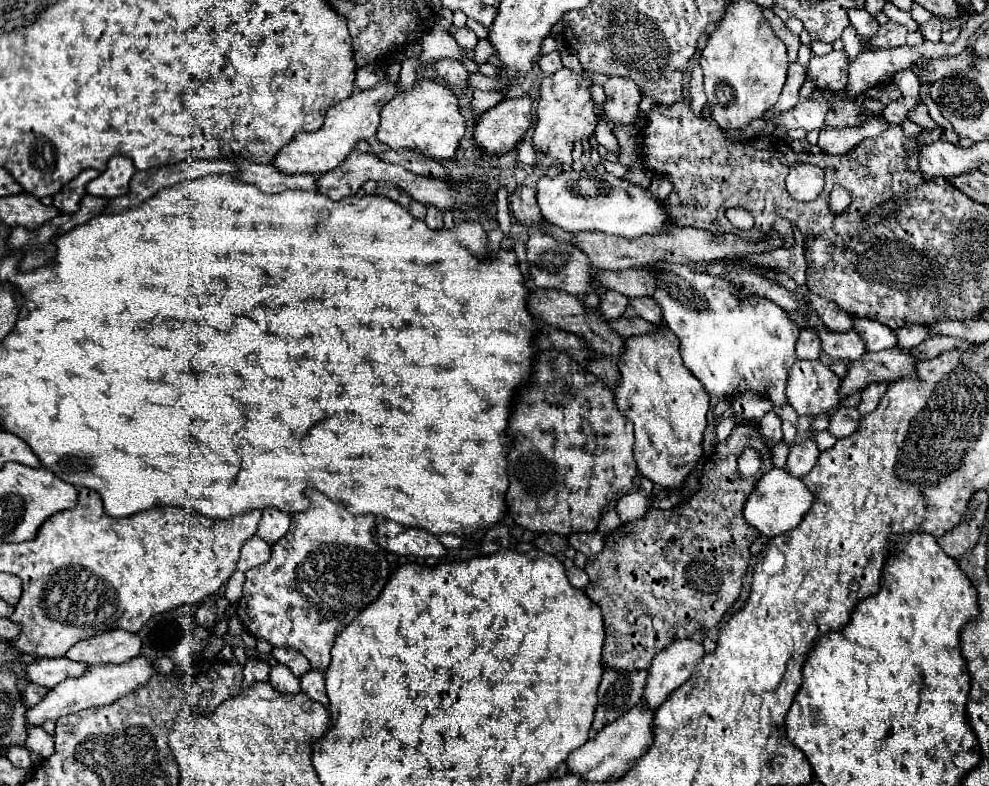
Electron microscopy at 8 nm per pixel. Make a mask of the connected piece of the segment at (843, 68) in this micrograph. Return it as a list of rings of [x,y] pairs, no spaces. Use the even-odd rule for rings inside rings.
[[[832,51],[822,57],[812,57],[806,69],[806,77],[816,83],[818,89],[844,89],[848,73],[848,59],[844,51]]]

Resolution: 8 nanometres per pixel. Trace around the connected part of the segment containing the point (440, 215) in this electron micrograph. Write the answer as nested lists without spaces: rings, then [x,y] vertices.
[[[428,205],[428,215],[426,215],[426,223],[430,229],[440,229],[444,225],[444,211],[434,207],[434,205]]]

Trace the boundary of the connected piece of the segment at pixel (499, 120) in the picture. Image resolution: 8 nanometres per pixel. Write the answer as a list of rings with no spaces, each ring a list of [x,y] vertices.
[[[524,93],[516,99],[504,99],[486,111],[474,129],[476,145],[486,153],[500,155],[512,151],[534,121],[534,99]]]

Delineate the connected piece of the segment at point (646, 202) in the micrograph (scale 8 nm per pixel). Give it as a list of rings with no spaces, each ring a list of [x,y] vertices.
[[[564,171],[538,181],[538,205],[548,223],[564,231],[602,231],[626,239],[656,235],[676,227],[666,199],[654,197],[648,187],[640,187],[624,177],[606,171]]]

